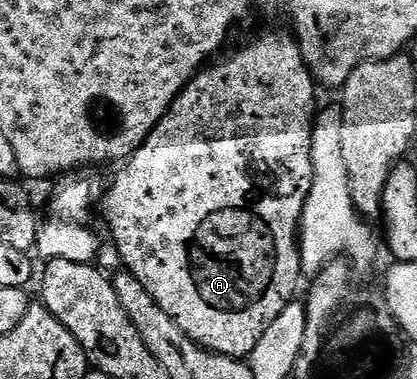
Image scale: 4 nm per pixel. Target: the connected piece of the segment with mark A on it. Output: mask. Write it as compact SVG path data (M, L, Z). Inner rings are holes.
M264 32L257 40L249 42L245 48L232 52L229 56L221 55L215 62L200 69L192 81L182 89L178 98L174 98L168 113L160 119L158 126L146 138L142 147L132 153L124 168L116 176L102 197L104 220L112 231L112 240L116 243L116 252L120 255L123 267L162 306L172 321L201 348L217 352L223 356L247 358L252 355L254 346L270 330L274 318L286 310L288 304L297 299L296 287L300 284L300 264L302 264L300 241L300 219L303 206L310 194L314 182L314 166L311 160L311 144L314 117L318 112L316 91L318 85L312 79L306 62L302 58L300 45L295 35L288 32Z

